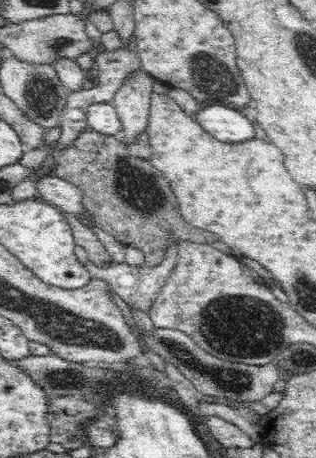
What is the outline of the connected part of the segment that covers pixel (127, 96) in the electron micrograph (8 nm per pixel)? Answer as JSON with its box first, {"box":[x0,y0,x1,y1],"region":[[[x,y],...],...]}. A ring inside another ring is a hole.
{"box":[111,68,155,145],"region":[[[141,68],[128,75],[113,94],[111,103],[119,115],[128,145],[135,144],[137,136],[145,131],[155,81]]]}

